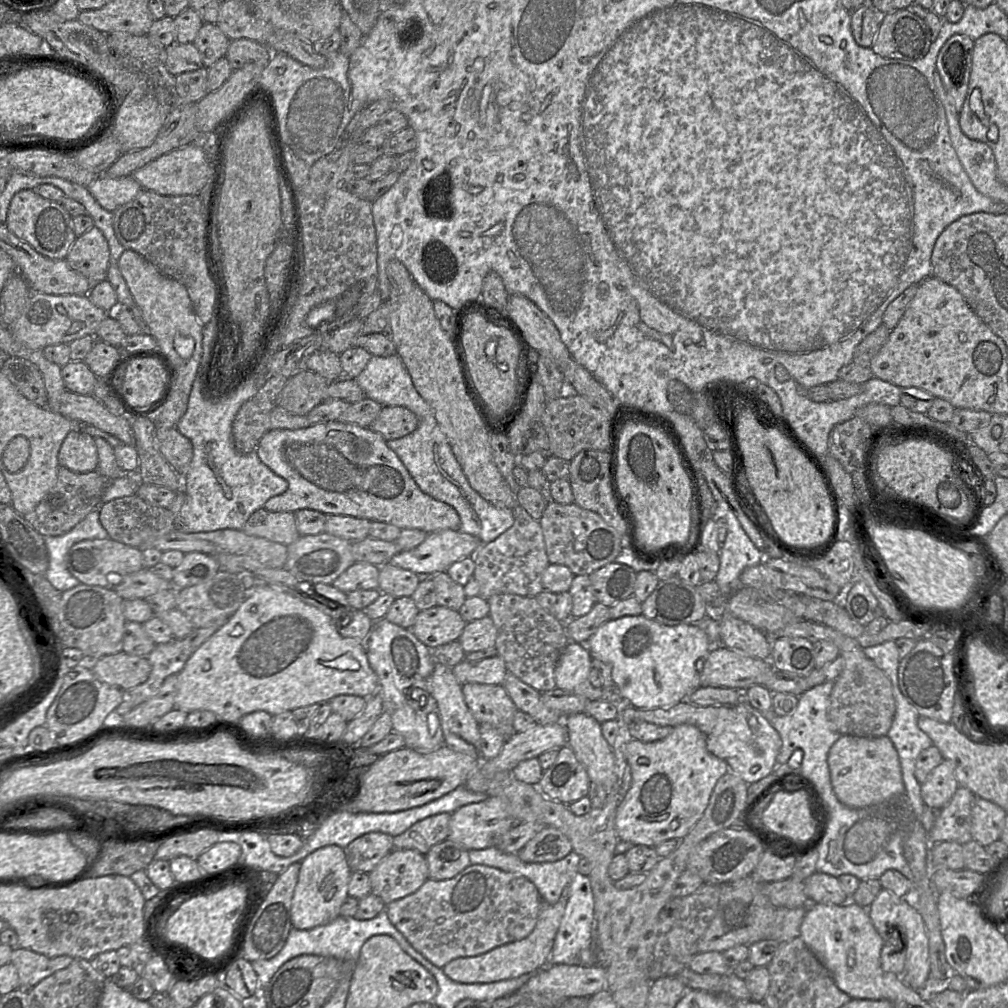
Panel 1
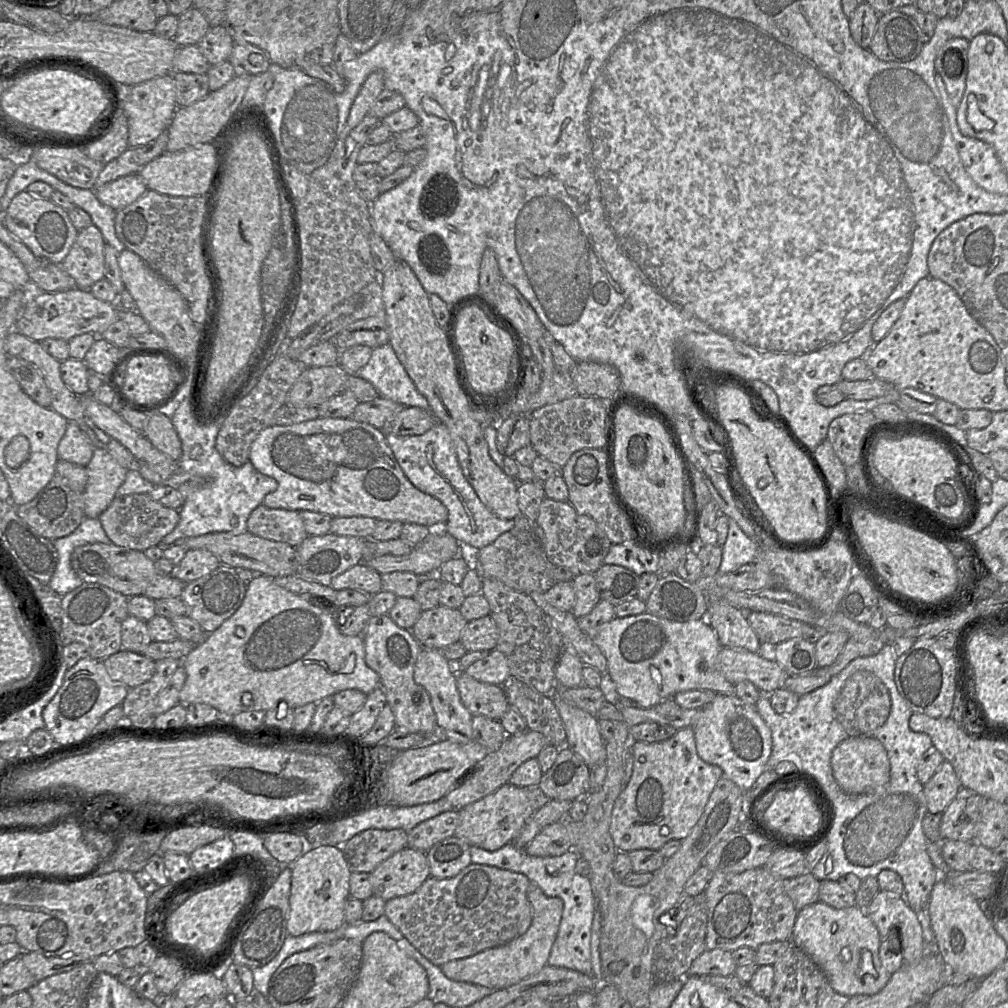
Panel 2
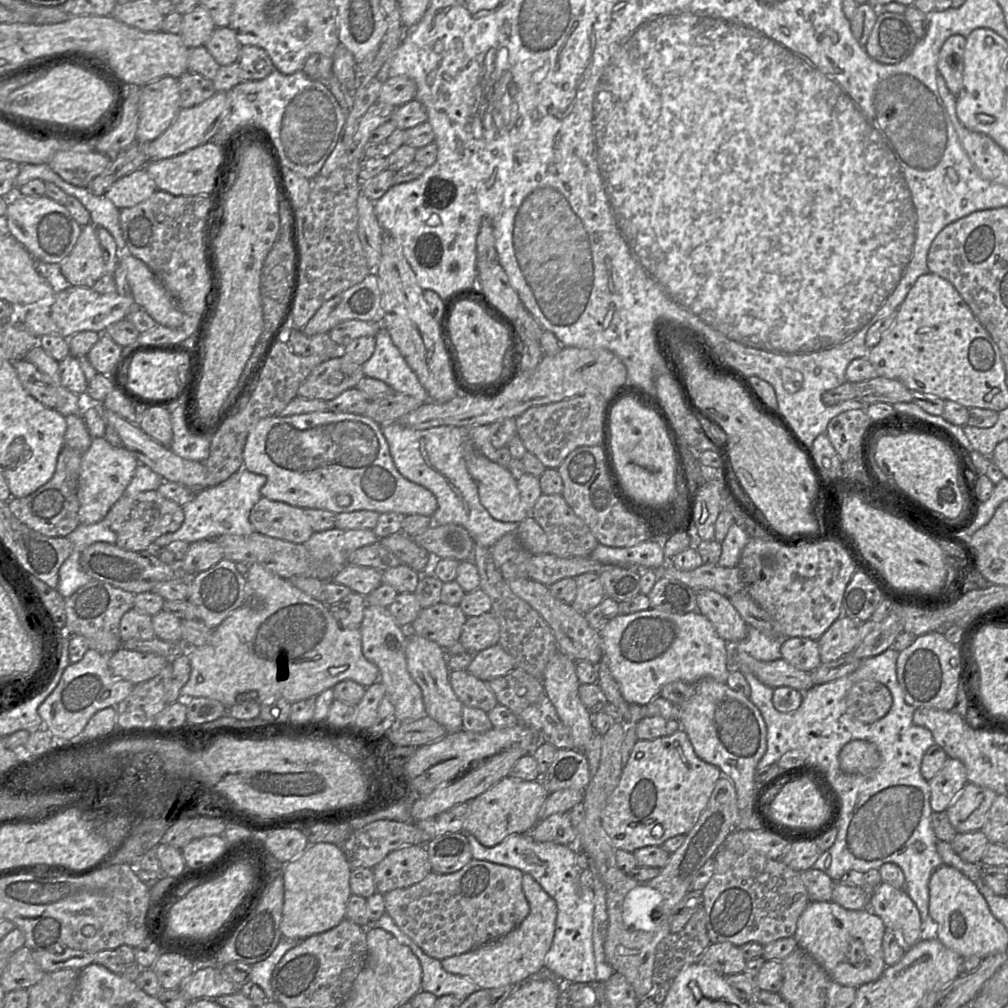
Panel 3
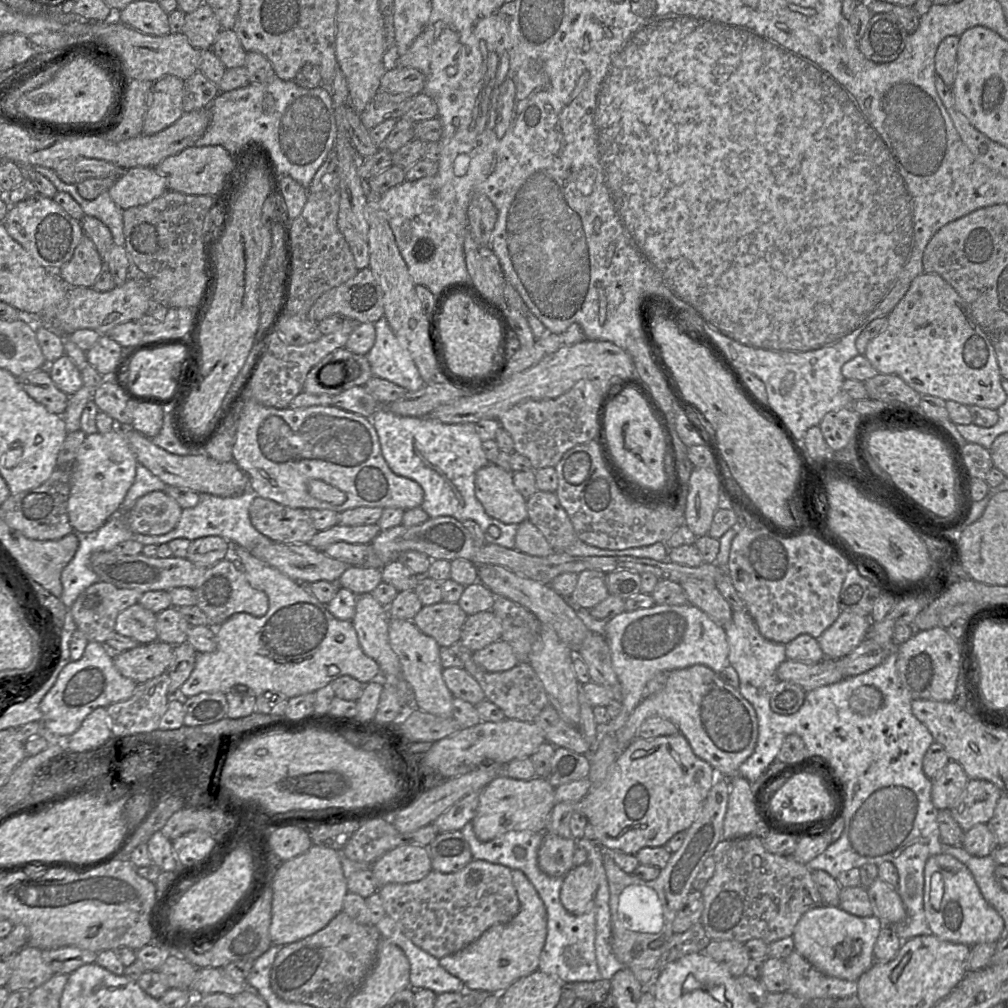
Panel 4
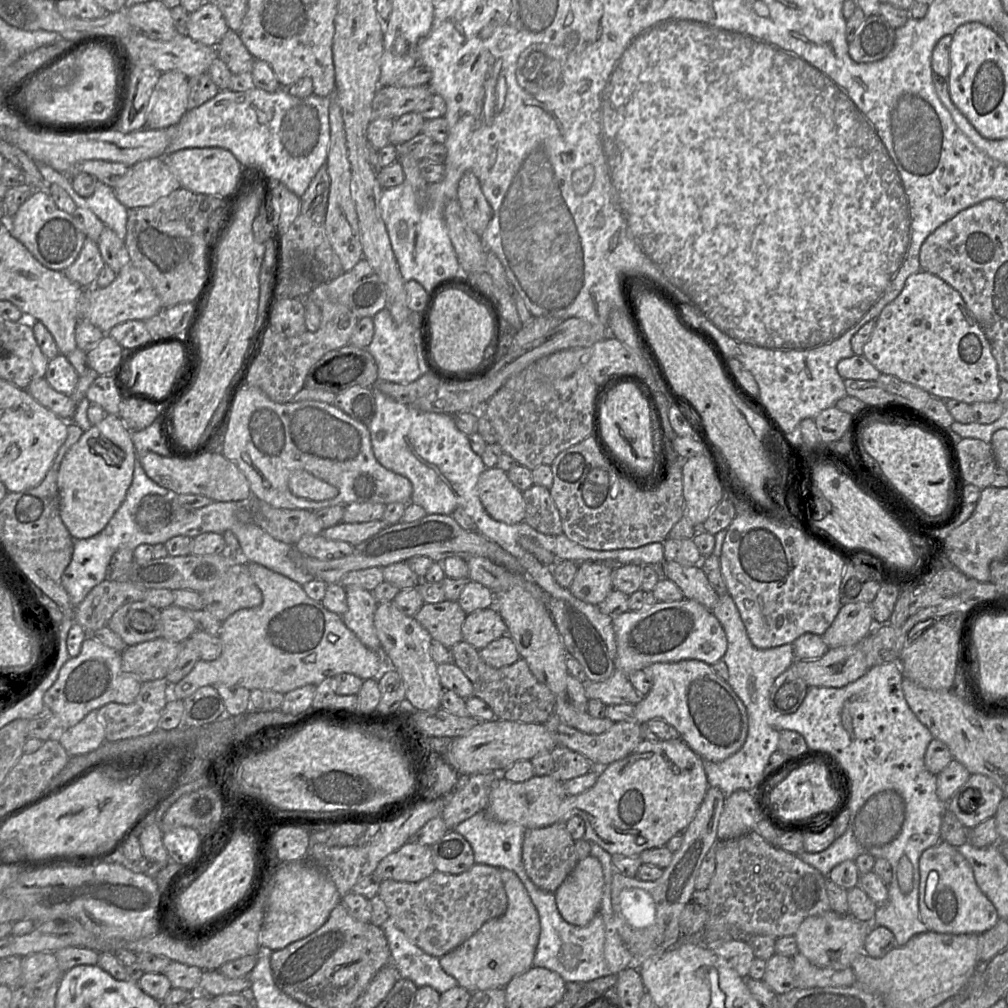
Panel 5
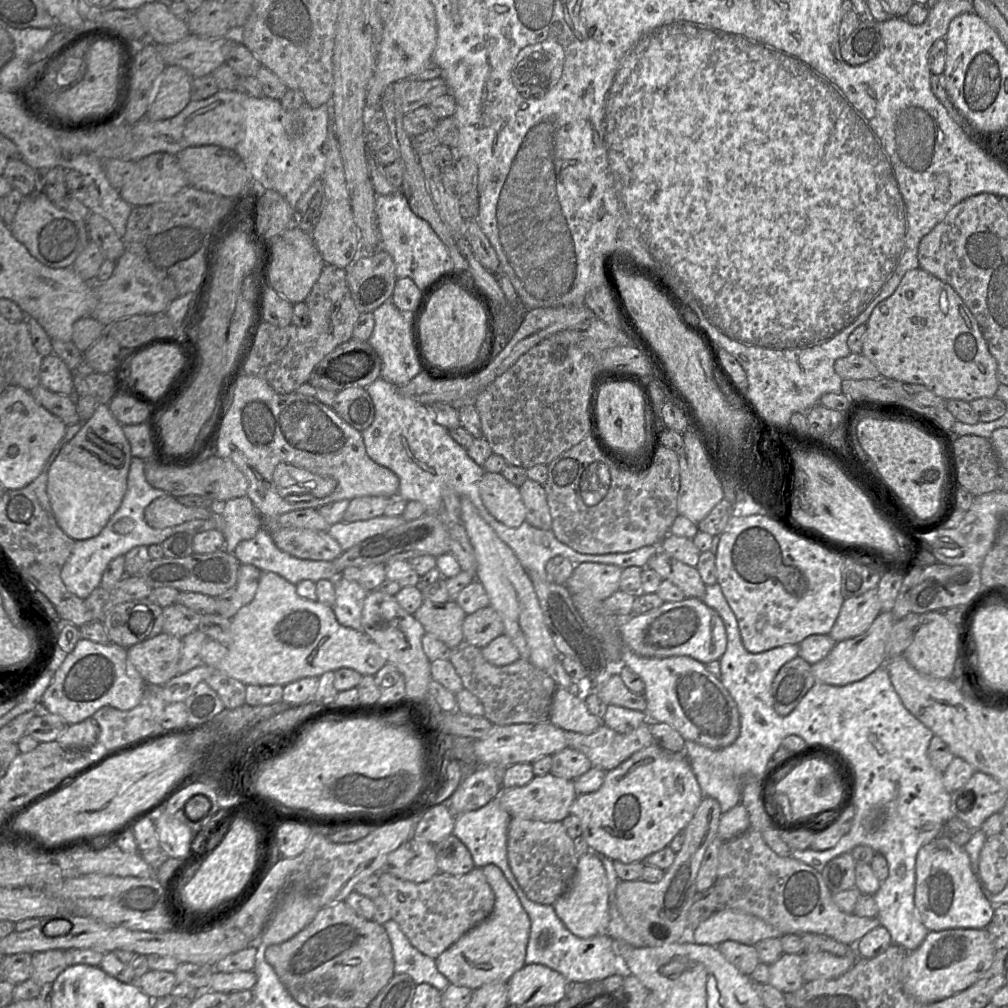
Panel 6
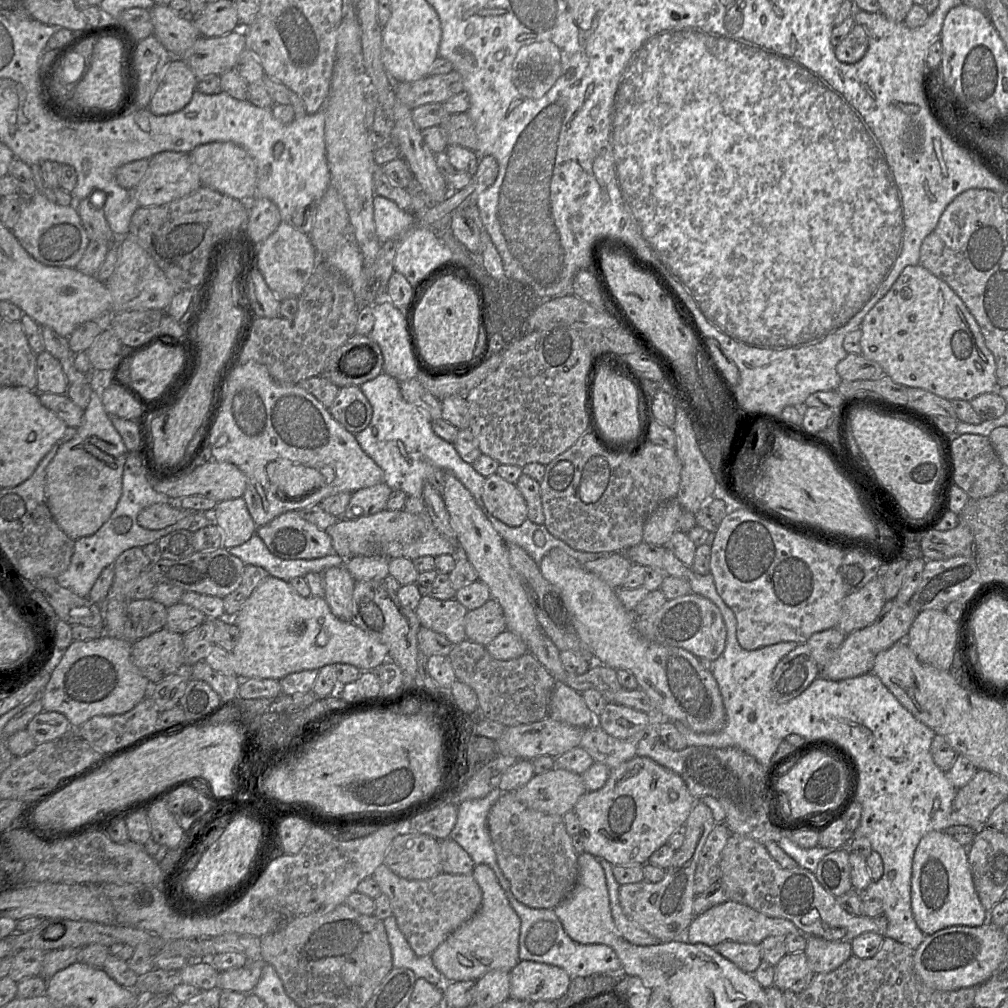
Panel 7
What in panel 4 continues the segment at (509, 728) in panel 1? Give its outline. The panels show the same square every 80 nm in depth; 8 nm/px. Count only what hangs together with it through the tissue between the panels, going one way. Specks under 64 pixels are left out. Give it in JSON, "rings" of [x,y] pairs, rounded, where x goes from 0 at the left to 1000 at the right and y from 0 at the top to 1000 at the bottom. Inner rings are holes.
{"rings":[[[459,662],[439,663],[438,672],[451,692],[469,699],[482,693],[475,678]]]}

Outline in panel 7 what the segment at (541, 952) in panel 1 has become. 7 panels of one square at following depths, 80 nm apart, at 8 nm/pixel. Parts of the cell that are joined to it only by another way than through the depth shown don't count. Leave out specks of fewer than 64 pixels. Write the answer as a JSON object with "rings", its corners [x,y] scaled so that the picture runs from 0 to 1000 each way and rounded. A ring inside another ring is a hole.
{"rings":[[[482,857],[470,859],[468,868],[478,884],[475,903],[443,929],[428,946],[441,974],[473,973],[488,962],[507,963],[517,952],[515,928],[517,914],[508,901],[489,863]]]}

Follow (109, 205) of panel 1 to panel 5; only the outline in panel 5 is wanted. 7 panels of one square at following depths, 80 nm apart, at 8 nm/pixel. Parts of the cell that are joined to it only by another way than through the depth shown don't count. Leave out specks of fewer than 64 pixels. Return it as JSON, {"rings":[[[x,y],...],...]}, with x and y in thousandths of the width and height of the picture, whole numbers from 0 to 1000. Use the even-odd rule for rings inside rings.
{"rings":[[[158,156],[142,159],[128,166],[126,173],[118,180],[118,185],[114,186],[113,189],[121,203],[126,207],[132,207],[150,204],[178,187],[179,182],[164,162],[163,156]]]}

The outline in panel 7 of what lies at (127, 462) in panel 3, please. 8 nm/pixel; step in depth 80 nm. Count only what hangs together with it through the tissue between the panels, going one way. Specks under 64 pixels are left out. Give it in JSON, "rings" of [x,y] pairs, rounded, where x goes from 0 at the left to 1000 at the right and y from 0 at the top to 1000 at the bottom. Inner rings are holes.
{"rings":[[[93,386],[75,432],[60,442],[46,464],[47,501],[57,521],[71,536],[93,530],[109,514],[121,490],[126,449],[120,432],[102,404],[100,387]]]}

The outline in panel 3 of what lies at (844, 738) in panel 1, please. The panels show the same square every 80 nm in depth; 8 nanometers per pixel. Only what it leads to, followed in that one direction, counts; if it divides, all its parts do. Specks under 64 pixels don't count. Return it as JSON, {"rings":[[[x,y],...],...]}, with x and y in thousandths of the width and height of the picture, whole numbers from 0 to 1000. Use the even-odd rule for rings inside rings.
{"rings":[[[849,733],[839,737],[832,747],[832,758],[836,766],[861,768],[873,759],[873,747],[868,738]]]}

